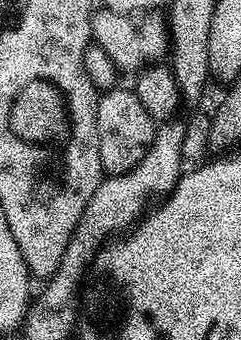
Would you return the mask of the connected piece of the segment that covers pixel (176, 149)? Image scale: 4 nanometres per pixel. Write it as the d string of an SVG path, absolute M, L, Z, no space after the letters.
M170 119L157 125L157 134L153 136L153 142L147 155L143 155L143 159L134 169L125 173L123 177L106 176L102 180L95 195L91 197L91 203L83 211L77 224L77 230L67 243L67 251L63 255L63 259L69 261L69 269L73 269L73 265L77 265L77 261L81 261L81 257L85 257L85 253L93 253L93 241L102 241L101 237L107 239L105 233L109 234L109 229L115 230L117 234L128 230L134 224L138 214L142 212L141 204L144 201L149 201L152 197L162 198L177 185L177 178L183 172L181 152L185 134L185 121L177 120Z

